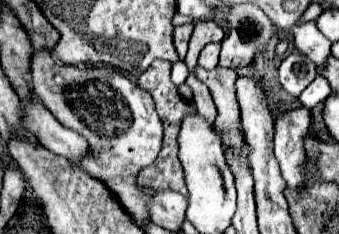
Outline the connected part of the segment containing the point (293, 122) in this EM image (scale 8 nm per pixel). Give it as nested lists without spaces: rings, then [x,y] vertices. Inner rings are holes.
[[[304,107],[294,111],[278,109],[274,117],[274,155],[290,189],[302,187],[302,163],[306,159],[304,137],[308,125],[310,111]]]

